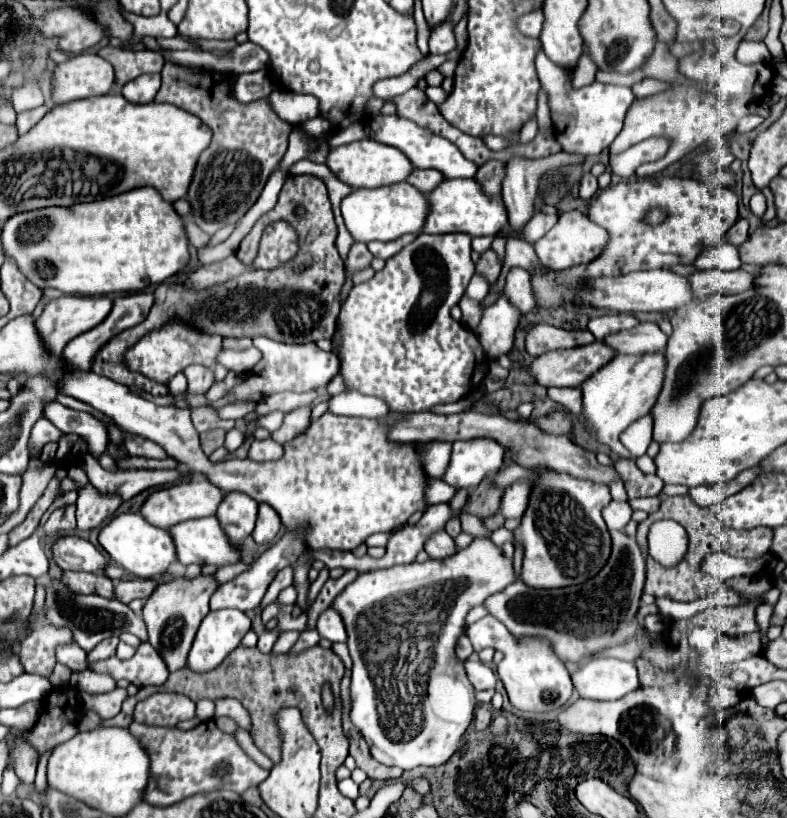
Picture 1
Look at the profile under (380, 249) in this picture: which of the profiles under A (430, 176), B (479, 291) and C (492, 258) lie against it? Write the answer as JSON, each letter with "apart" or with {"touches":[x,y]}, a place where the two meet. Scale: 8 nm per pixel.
{"A":"apart","B":"apart","C":"apart"}

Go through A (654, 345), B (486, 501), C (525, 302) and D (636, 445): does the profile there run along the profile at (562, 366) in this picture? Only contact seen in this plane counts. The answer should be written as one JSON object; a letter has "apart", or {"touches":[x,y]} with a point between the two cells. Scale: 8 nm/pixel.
{"A":{"touches":[610,345]},"B":"apart","C":"apart","D":"apart"}

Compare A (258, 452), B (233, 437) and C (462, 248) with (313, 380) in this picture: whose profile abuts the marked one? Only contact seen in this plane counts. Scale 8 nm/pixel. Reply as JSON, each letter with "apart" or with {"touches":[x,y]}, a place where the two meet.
{"A":"apart","B":"apart","C":{"touches":[340,362]}}

